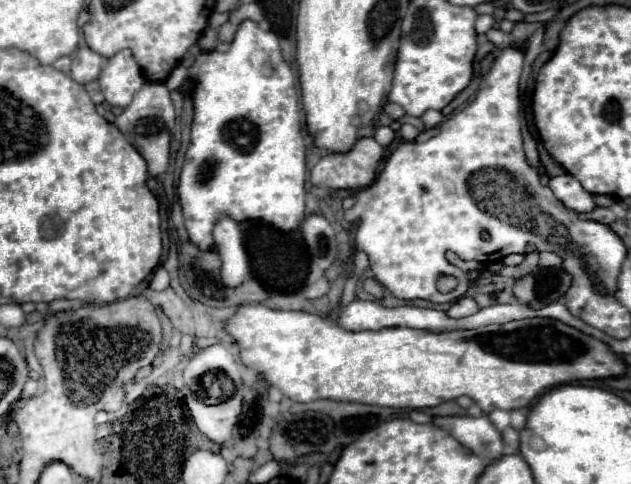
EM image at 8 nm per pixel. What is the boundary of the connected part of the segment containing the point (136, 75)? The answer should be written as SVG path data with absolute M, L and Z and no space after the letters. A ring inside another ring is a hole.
M128 49L110 57L100 73L100 89L112 107L126 107L134 93L144 85L144 75Z

